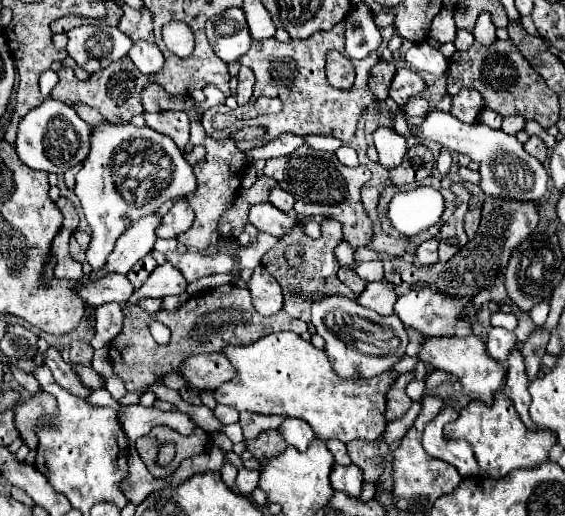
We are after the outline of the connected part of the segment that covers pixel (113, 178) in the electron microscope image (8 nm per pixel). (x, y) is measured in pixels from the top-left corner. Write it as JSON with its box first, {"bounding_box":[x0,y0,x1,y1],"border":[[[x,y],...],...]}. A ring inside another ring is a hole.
{"bounding_box":[75,119,195,269],"border":[[[103,119],[103,123],[95,125],[91,131],[89,157],[83,161],[75,183],[75,195],[81,201],[93,233],[85,253],[89,265],[99,269],[119,235],[125,233],[133,221],[155,213],[171,199],[189,197],[195,189],[195,173],[171,137],[149,129],[147,125],[137,127],[131,121],[111,123]]]}

